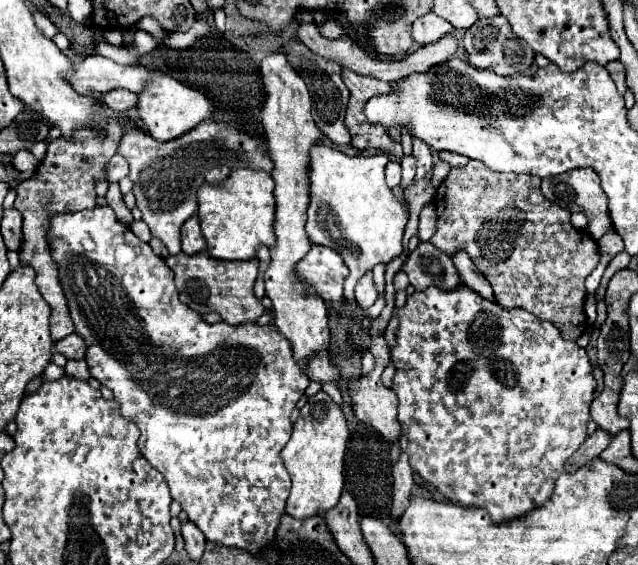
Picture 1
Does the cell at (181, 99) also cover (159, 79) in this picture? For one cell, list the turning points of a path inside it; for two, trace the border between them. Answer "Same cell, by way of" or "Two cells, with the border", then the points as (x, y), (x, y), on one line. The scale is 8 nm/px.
Same cell, by way of (170, 89)

